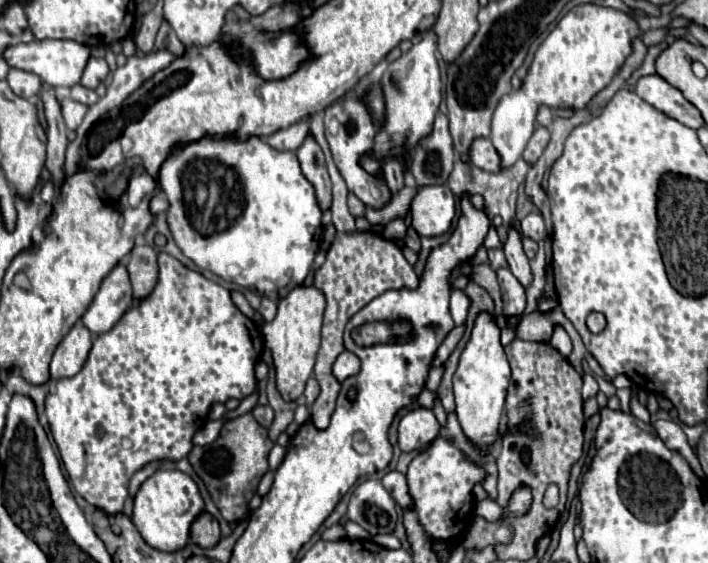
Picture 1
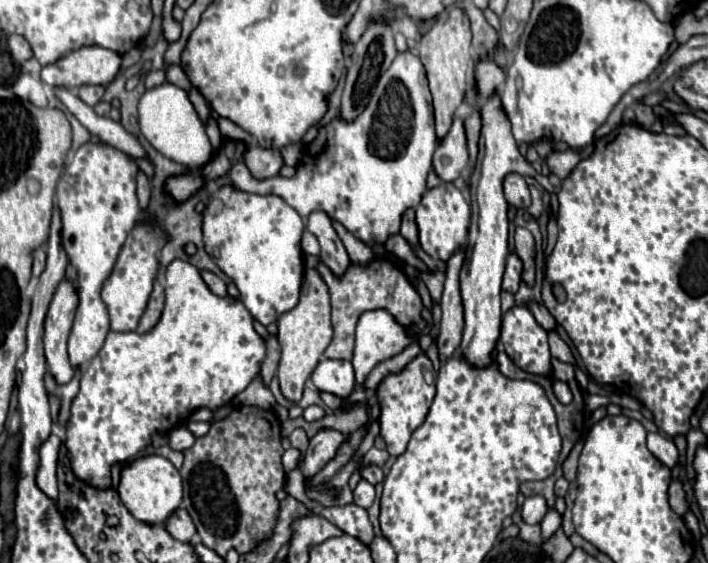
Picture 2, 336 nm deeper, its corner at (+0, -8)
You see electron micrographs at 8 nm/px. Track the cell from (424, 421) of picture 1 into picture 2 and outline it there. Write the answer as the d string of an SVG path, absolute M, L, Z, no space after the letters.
M420 353L412 363L406 365L406 369L398 375L386 375L380 385L378 385L378 399L380 399L380 435L384 437L386 441L386 447L388 447L388 453L398 457L406 451L408 447L408 441L410 441L410 435L414 433L414 429L418 429L428 411L430 411L430 405L434 401L434 395L436 395L436 385L430 385L426 383L424 379L424 371L434 371L432 369L432 363L430 359Z

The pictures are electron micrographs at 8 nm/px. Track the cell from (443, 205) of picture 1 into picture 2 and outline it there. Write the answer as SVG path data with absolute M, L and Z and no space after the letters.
M440 183L438 187L424 193L420 205L416 207L416 223L418 223L420 247L432 259L446 261L460 245L466 243L470 225L470 205L452 183Z

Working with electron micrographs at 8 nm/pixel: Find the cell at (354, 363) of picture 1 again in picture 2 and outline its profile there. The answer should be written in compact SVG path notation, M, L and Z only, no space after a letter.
M322 359L312 373L312 383L318 391L326 391L346 399L354 391L354 369L350 361Z

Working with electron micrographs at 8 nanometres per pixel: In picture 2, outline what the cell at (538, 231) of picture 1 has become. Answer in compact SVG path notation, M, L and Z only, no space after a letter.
M518 227L516 235L514 235L514 249L518 253L518 257L524 261L524 273L522 279L532 285L534 283L534 237L528 229Z

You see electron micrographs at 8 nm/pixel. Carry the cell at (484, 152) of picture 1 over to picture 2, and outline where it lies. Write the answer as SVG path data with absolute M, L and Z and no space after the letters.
M508 173L504 179L504 195L506 201L514 207L528 207L530 205L530 191L522 175Z

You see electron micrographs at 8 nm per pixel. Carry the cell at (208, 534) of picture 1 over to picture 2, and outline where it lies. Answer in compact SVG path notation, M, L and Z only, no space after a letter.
M180 507L180 509L176 509L176 513L166 521L166 531L168 531L174 539L188 543L188 541L192 539L192 535L196 533L196 527L194 527L188 511Z

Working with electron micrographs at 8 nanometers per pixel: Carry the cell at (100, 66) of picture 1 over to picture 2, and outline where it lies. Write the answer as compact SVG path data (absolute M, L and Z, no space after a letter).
M82 85L82 87L78 89L78 97L80 97L86 105L90 105L90 107L94 107L94 105L102 99L102 95L104 95L104 87L102 87L102 85Z

